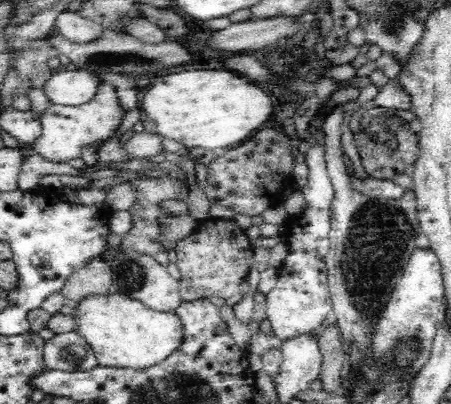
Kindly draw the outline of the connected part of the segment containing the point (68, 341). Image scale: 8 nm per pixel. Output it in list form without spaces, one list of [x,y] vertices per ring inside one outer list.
[[[77,332],[55,334],[43,345],[47,369],[55,371],[91,371],[99,366],[95,352]]]

